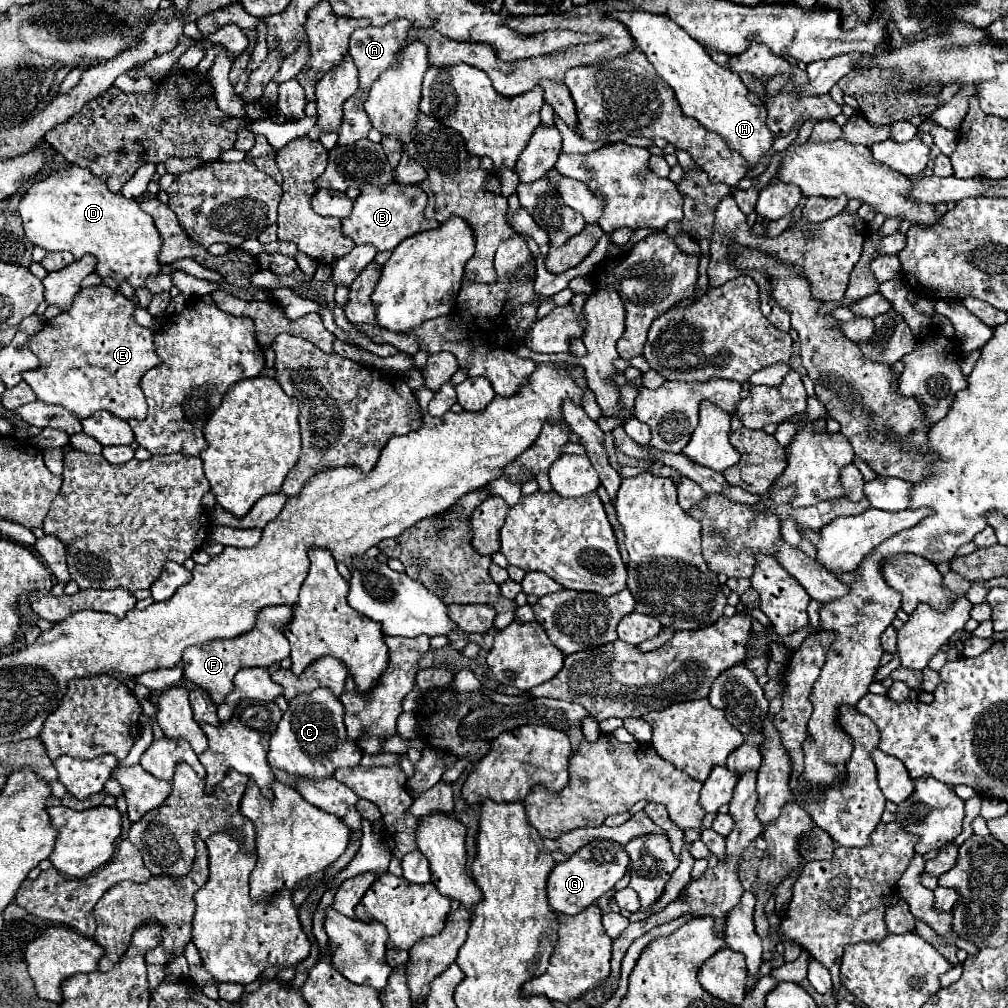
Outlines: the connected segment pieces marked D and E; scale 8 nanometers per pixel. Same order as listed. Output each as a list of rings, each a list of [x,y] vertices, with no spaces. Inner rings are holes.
[[[72,165],[52,173],[48,179],[28,189],[18,209],[26,237],[34,245],[46,251],[68,251],[76,259],[94,255],[98,259],[96,273],[100,277],[112,277],[118,283],[128,281],[134,289],[142,289],[150,275],[160,273],[158,253],[162,237],[152,217],[144,213],[134,199],[112,193],[106,187],[106,179],[92,175],[90,169]]]
[[[106,285],[80,289],[68,311],[46,321],[44,329],[28,339],[28,347],[40,359],[40,369],[26,371],[22,379],[32,387],[40,401],[62,405],[66,411],[78,415],[80,421],[102,409],[118,419],[144,419],[146,401],[140,389],[140,379],[146,371],[156,367],[160,359],[154,351],[154,333],[146,327],[140,327],[134,321],[132,311],[134,303]]]

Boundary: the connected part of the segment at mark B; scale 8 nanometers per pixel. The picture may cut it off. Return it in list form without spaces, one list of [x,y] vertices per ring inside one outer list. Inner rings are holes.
[[[390,183],[386,187],[374,187],[366,184],[362,187],[360,197],[354,201],[352,215],[348,219],[342,219],[342,233],[356,245],[374,245],[380,253],[392,251],[404,239],[440,227],[438,221],[428,221],[424,217],[424,207],[426,193],[420,189],[420,185],[402,187],[400,183]]]

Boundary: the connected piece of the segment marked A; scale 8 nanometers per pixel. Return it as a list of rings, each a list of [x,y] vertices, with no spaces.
[[[396,19],[384,27],[366,27],[352,33],[348,55],[360,71],[360,89],[370,89],[382,71],[396,61],[396,53],[406,41],[408,29],[408,19]]]

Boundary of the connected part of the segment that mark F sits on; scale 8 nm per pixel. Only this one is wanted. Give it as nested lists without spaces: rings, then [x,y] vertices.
[[[290,605],[266,607],[258,613],[256,627],[238,639],[218,639],[218,643],[202,643],[202,647],[188,647],[182,657],[184,679],[194,683],[196,687],[208,691],[212,701],[220,705],[224,697],[234,689],[234,675],[244,667],[270,667],[272,663],[280,663],[290,655],[290,645],[284,639],[284,627],[292,621]]]

